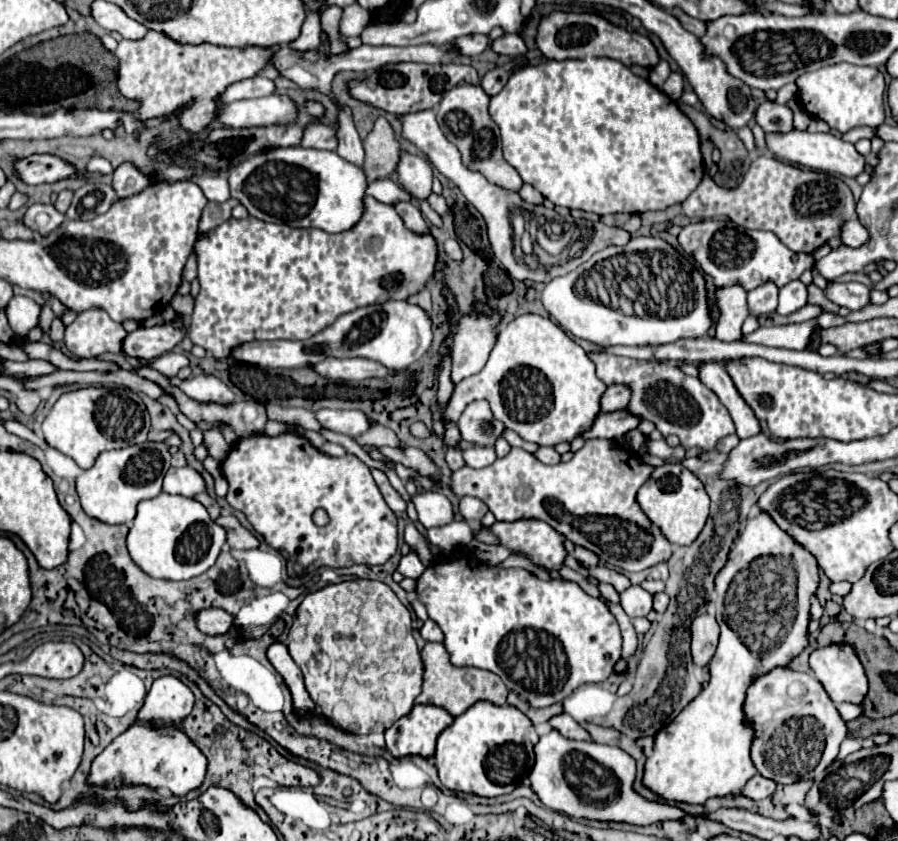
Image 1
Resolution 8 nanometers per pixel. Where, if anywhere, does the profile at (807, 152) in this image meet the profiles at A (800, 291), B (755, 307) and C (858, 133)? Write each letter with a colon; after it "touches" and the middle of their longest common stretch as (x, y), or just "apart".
A: apart
B: apart
C: touches (846, 140)

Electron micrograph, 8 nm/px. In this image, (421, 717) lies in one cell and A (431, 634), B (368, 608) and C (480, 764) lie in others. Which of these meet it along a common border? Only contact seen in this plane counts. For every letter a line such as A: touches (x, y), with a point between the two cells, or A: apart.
A: apart
B: touches (406, 715)
C: touches (439, 734)

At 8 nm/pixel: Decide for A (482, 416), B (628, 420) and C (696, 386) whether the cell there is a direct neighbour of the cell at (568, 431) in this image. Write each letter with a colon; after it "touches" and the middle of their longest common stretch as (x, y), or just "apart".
A: touches (490, 410)
B: touches (592, 425)
C: touches (595, 370)

